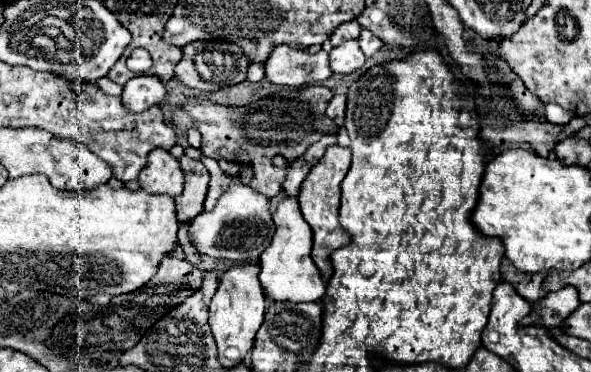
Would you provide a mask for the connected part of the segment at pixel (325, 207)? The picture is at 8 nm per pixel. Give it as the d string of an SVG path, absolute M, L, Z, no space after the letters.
M330 146L326 150L326 154L322 156L322 160L310 170L310 174L302 182L302 188L300 188L300 194L298 194L302 216L312 226L312 232L314 232L312 260L318 266L324 282L328 282L330 276L332 276L332 264L328 260L330 252L334 252L336 248L342 248L342 246L346 246L350 242L348 234L342 230L342 226L338 222L340 184L342 184L346 172L348 172L348 168L350 168L350 150L342 148L342 146Z

